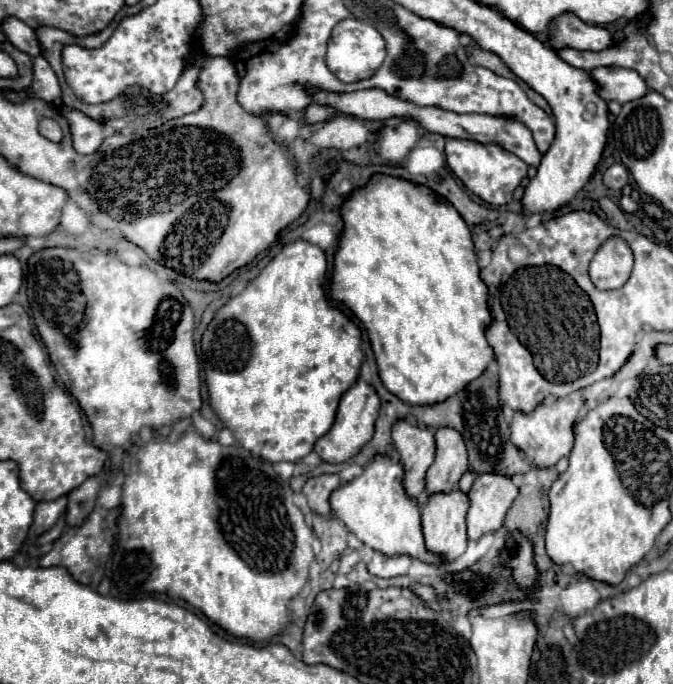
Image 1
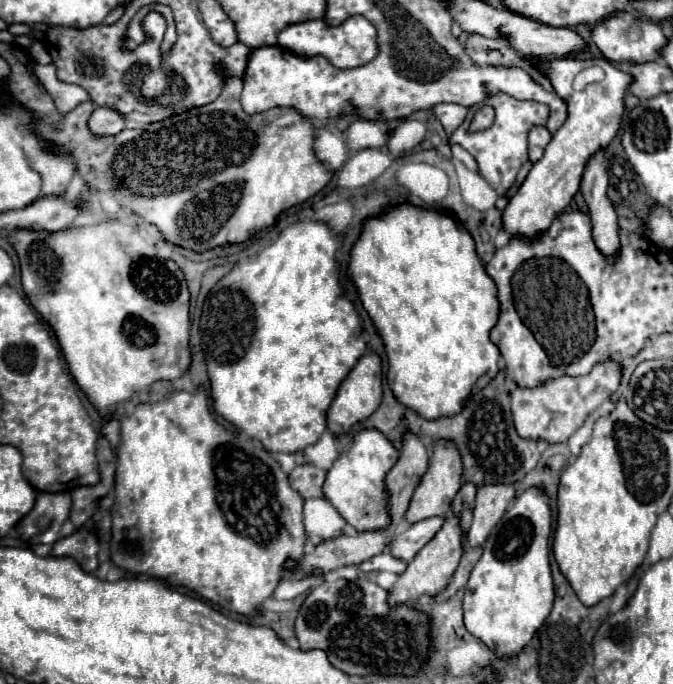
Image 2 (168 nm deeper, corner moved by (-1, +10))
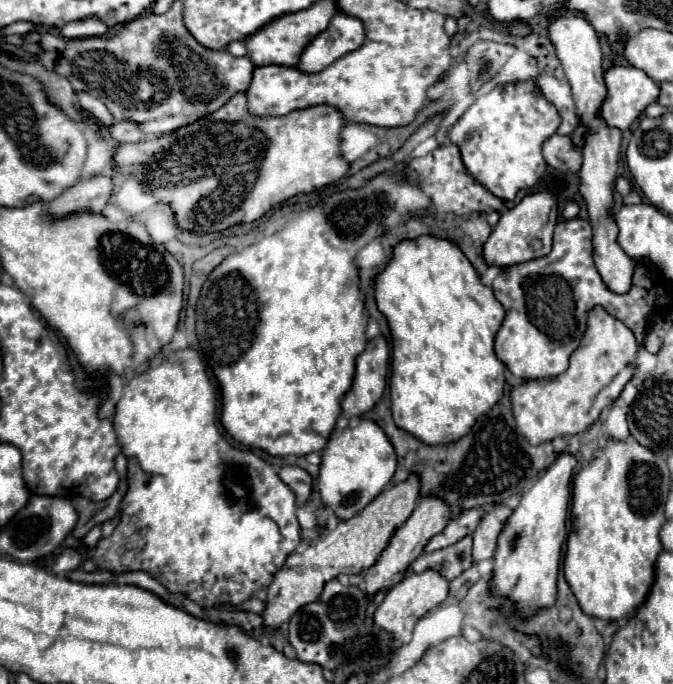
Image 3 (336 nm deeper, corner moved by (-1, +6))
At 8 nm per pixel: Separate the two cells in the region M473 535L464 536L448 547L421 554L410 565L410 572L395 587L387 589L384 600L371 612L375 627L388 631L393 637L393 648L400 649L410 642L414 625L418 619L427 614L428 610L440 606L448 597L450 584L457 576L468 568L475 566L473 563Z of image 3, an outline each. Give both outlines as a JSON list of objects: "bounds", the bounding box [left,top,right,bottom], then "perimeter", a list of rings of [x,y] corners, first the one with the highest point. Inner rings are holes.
[{"bounds":[410,535,475,582],"perimeter":[[[473,535],[464,536],[448,547],[421,554],[410,565],[410,572],[421,573],[428,568],[438,570],[448,581],[454,582],[457,576],[468,568],[475,566],[473,563]]]},{"bounds":[371,568,451,649],"perimeter":[[[432,568],[418,574],[408,572],[399,584],[386,590],[387,594],[384,600],[375,611],[371,612],[375,627],[388,631],[393,637],[393,648],[400,649],[410,642],[414,625],[418,619],[427,614],[428,610],[440,606],[446,600],[451,583],[438,570]]]}]

